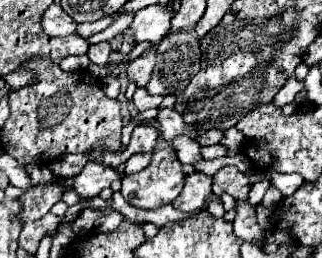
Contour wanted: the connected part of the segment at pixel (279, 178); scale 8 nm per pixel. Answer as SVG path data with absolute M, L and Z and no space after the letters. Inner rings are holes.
M266 168L266 174L270 176L270 184L276 186L284 196L290 196L292 192L296 192L296 188L304 182L300 174L280 174L274 168Z

